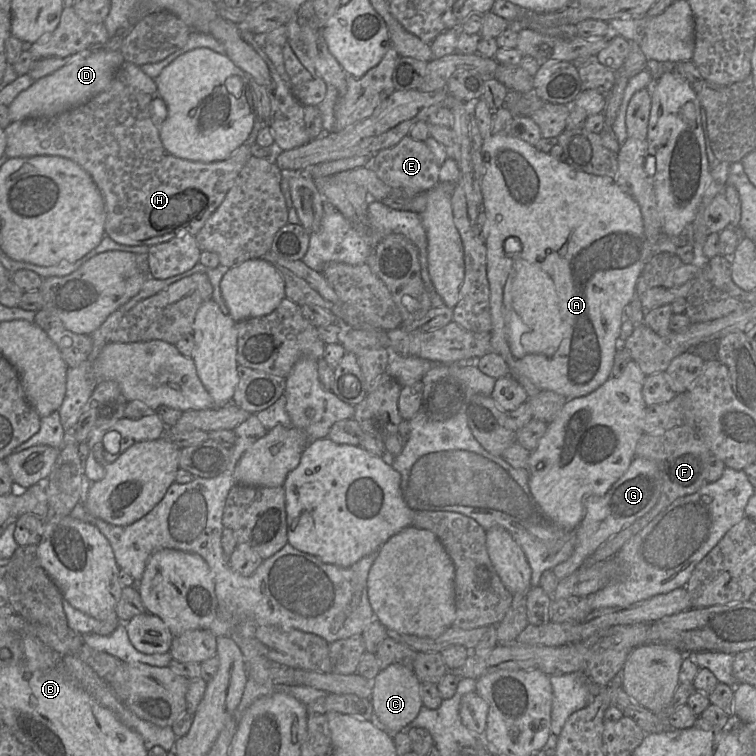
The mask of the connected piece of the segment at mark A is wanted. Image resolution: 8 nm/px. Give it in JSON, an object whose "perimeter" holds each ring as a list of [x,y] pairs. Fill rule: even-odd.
{"perimeter":[[[492,134],[483,140],[481,154],[484,160],[484,174],[481,180],[483,210],[487,217],[486,259],[487,279],[490,290],[491,313],[491,352],[497,352],[506,362],[511,375],[523,375],[541,391],[550,390],[563,395],[567,400],[586,396],[600,387],[611,377],[614,356],[620,347],[621,325],[626,318],[626,307],[636,295],[636,284],[644,266],[651,257],[661,252],[675,253],[677,247],[692,244],[694,241],[692,224],[686,231],[671,237],[662,234],[653,244],[644,231],[643,217],[638,203],[615,180],[608,176],[588,174],[574,169],[567,163],[557,160],[549,153],[509,134]]]}

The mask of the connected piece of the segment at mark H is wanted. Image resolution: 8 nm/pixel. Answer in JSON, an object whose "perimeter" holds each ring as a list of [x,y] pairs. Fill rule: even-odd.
{"perimeter":[[[125,61],[117,71],[110,86],[104,92],[98,94],[87,103],[53,117],[27,118],[24,120],[12,122],[8,127],[4,129],[6,134],[5,155],[9,158],[29,158],[43,155],[57,155],[70,159],[83,167],[91,175],[93,181],[103,195],[106,211],[106,220],[104,226],[105,235],[108,235],[116,243],[127,246],[147,245],[150,247],[156,244],[167,242],[179,235],[191,234],[195,236],[202,229],[208,218],[221,205],[230,187],[233,185],[234,180],[251,157],[250,147],[244,143],[239,146],[227,159],[211,163],[190,161],[173,156],[165,149],[160,139],[159,124],[156,121],[155,115],[155,112],[158,112],[158,106],[154,105],[154,108],[152,107],[152,102],[155,98],[157,98],[157,96],[157,84],[155,80],[145,74],[141,70],[140,66]],[[198,193],[204,194],[207,197],[207,202],[203,202],[203,209],[201,209],[198,213],[194,213],[194,205],[191,205],[191,196],[194,199],[199,199]]]}

